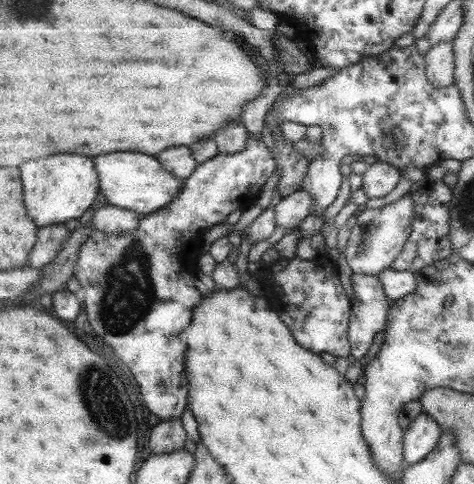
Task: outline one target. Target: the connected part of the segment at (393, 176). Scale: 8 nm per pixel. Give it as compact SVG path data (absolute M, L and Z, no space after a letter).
M379 161L363 174L361 189L368 198L383 198L391 194L401 182L401 169Z

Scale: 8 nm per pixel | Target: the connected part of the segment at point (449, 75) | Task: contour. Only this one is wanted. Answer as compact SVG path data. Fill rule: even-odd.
M439 42L427 52L426 62L428 78L438 90L455 84L456 55L454 42Z

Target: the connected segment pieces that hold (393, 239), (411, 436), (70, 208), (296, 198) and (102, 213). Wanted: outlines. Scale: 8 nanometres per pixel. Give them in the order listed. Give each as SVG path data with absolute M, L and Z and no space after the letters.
M410 192L384 207L362 208L351 221L352 230L344 247L346 262L352 271L377 278L385 269L391 268L395 259L405 249L407 240L413 232L413 220L415 220L415 201Z
M421 413L406 428L404 436L405 467L430 456L441 438L442 426L429 413Z
M55 154L25 162L19 168L28 212L40 228L81 218L95 204L101 190L97 166L83 154Z
M299 190L287 198L283 198L276 205L277 224L284 228L287 233L298 230L303 220L311 214L313 198L311 193Z
M106 204L94 211L90 223L107 234L123 234L139 229L141 218L141 214L134 210Z

